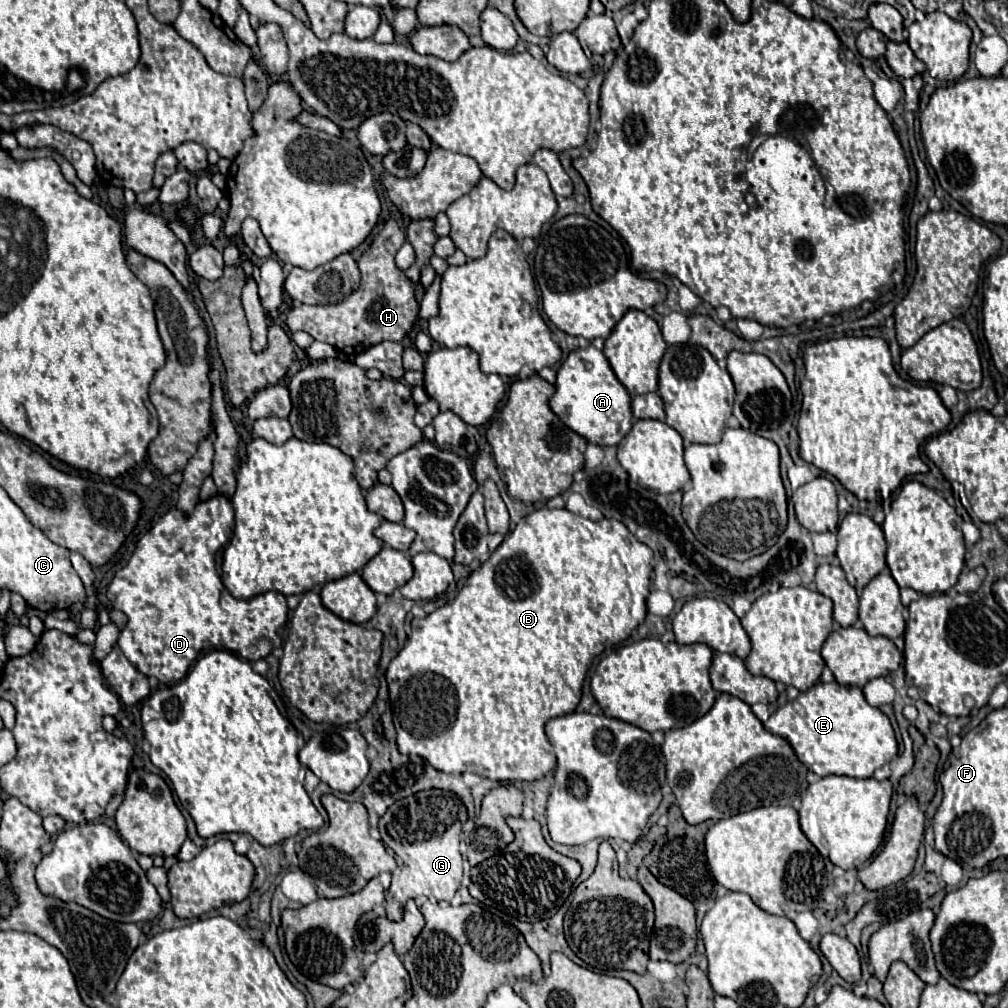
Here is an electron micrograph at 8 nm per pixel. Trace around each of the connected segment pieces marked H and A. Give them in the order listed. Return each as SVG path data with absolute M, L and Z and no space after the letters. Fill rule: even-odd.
M384 225L358 261L362 273L358 291L336 305L300 305L290 309L285 320L289 330L306 331L316 341L324 341L346 355L358 355L360 351L366 351L382 341L402 341L412 329L418 313L416 285L406 279L404 271L400 271L394 263L394 257L404 241L406 235L400 231L400 227L386 229Z
M592 345L586 349L574 349L560 365L556 375L556 393L550 397L550 409L572 431L582 435L588 443L606 447L618 445L630 431L634 417L630 411L630 395L626 387L616 379L608 359Z

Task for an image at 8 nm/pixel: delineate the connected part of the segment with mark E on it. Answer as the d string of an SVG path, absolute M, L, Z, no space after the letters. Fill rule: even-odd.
M836 681L816 683L806 693L800 693L798 711L794 709L794 703L788 701L770 715L764 727L774 735L784 737L808 771L814 771L820 777L848 775L866 779L898 753L898 741L888 717L866 703L862 689Z

